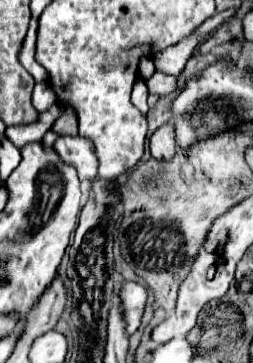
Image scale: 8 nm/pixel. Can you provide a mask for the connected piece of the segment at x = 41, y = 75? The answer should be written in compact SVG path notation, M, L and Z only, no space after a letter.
M31 20L29 32L27 32L27 36L23 40L23 46L21 46L21 52L19 52L19 62L35 78L35 82L45 82L47 80L47 72L33 58L33 54L35 54L35 40L37 40L37 20Z

